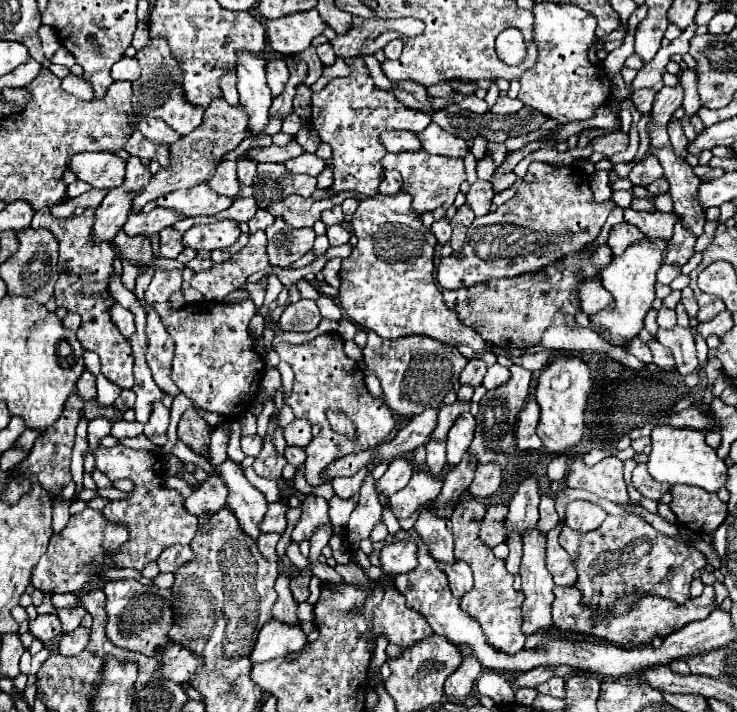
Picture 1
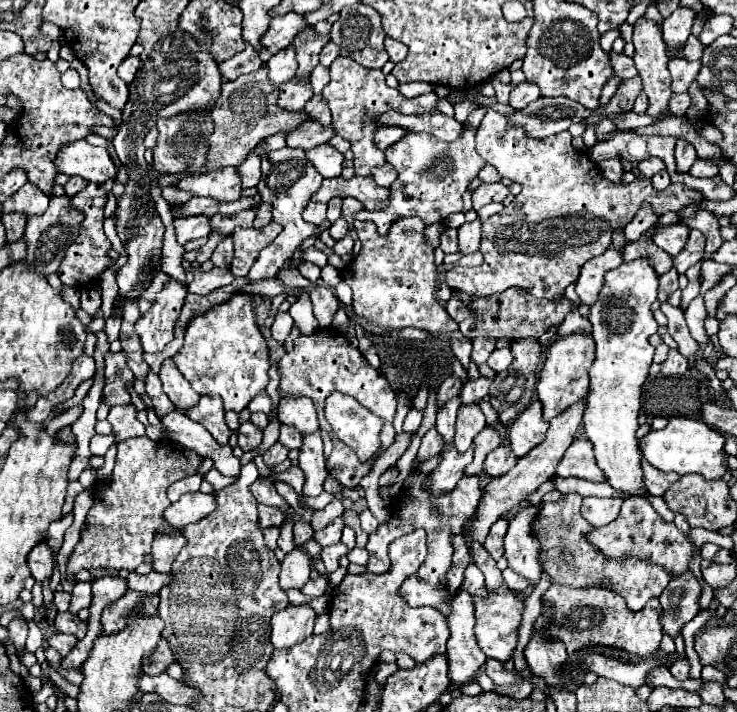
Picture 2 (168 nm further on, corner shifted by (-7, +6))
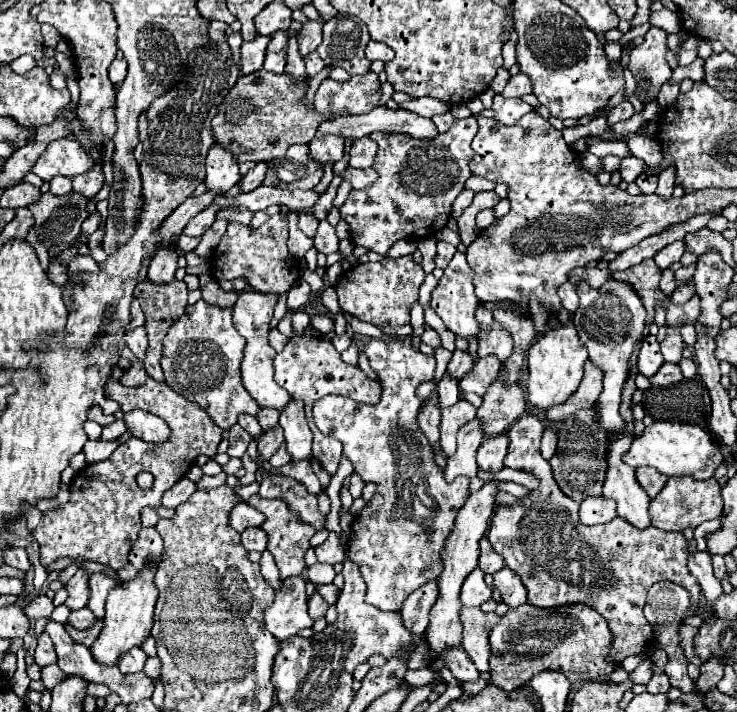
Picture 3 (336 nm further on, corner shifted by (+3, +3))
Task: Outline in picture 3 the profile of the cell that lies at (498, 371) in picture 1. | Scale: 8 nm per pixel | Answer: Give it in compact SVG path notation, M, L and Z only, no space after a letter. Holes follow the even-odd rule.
M494 323L492 327L482 327L482 335L478 343L478 357L496 355L498 361L506 361L510 353L512 353L512 337L502 325Z

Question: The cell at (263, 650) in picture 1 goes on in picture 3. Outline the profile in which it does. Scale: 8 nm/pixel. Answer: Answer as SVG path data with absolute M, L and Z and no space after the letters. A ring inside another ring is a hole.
M288 577L282 581L282 589L276 593L274 603L264 611L264 623L278 641L312 627L314 621L306 611L306 589L302 577Z

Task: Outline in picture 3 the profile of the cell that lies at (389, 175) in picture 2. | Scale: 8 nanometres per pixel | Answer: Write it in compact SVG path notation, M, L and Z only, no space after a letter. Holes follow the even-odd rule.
M348 167L344 177L352 183L354 189L364 189L376 181L376 171L374 169L352 169L352 167Z

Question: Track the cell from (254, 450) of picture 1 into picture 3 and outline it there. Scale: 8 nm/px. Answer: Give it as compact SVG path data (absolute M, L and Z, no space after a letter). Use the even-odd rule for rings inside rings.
M236 423L236 425L232 425L232 429L230 429L230 447L228 447L228 455L230 457L242 457L244 453L246 453L246 447L248 447L248 443L252 441L252 437Z

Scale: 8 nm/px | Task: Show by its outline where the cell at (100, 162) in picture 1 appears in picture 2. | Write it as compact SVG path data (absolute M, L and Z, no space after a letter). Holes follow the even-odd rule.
M76 140L58 150L56 170L66 176L82 176L84 180L102 184L116 176L116 168L106 148L90 146L86 140Z

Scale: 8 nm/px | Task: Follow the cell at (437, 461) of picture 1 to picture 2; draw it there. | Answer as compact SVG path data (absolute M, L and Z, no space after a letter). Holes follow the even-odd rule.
M454 396L454 398L448 400L446 404L442 404L442 408L438 410L436 428L438 428L438 432L442 432L446 444L452 444L452 438L454 438L454 424L456 424L456 412L458 412L460 404L462 404L460 396Z

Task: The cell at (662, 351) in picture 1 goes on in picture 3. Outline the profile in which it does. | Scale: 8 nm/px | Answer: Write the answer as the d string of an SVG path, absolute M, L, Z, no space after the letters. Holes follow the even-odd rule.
M664 363L664 365L658 369L658 373L650 377L650 383L652 383L652 385L658 385L658 387L668 387L668 385L678 383L678 381L682 381L682 379L684 379L684 377L682 377L682 371L680 371L678 365Z

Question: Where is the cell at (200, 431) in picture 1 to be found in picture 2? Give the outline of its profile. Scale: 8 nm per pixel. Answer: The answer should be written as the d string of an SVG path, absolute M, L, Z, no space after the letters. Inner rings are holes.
M166 358L160 368L160 380L164 384L164 392L176 406L176 410L192 408L198 402L198 394L190 388L190 382L178 372L172 358Z

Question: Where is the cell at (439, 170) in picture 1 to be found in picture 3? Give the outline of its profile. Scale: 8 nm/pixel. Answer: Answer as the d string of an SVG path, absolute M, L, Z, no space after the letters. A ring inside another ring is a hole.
M470 115L466 119L456 119L454 125L446 133L440 133L436 139L412 139L412 137L400 135L400 133L372 135L372 139L378 143L378 155L372 165L372 169L378 173L378 179L368 189L350 191L346 203L340 207L342 219L350 225L354 245L362 245L370 251L386 255L388 249L398 239L414 239L416 241L420 237L434 235L428 231L442 229L450 217L452 203L454 203L456 195L464 189L464 183L472 175L472 171L470 171L470 161L472 161L470 143L476 135L476 129L478 129L476 117Z

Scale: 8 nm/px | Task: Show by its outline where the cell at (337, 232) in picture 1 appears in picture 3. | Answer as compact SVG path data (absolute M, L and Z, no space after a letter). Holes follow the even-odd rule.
M326 219L320 221L320 225L318 225L318 231L314 235L314 247L318 251L322 251L324 255L338 251L338 237L334 233L334 227Z

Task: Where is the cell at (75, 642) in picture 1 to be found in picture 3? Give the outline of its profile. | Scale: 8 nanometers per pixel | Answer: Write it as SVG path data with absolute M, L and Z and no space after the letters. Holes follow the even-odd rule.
M46 633L38 635L38 647L34 651L34 659L38 665L50 665L56 663L56 651L54 651L54 643L50 641L50 637Z

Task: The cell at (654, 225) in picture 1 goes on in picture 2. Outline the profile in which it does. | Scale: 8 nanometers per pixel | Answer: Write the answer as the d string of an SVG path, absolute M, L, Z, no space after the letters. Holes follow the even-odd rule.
M672 224L672 226L666 226L666 228L658 230L658 232L654 234L652 242L674 258L676 254L680 254L680 252L684 250L686 240L688 240L688 234L690 234L690 228L688 228L688 226Z

